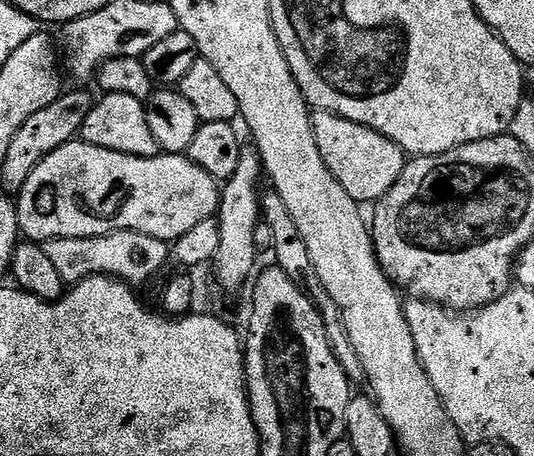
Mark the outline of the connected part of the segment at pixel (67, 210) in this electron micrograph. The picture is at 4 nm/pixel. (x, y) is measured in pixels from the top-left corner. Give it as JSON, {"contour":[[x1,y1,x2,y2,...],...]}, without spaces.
{"contour":[[73,139,68,144,58,147,58,151,46,155,46,159,42,159,42,163,38,163,38,167,34,167,34,175,30,175,30,179,26,179,26,183,18,195,16,210,20,216,21,234,37,243,52,241,55,237,101,237,107,233,115,233,117,229,134,231,142,235,150,235,154,239,174,243,179,237,186,235,186,231,192,230,197,223,202,223,202,219,217,216,220,207,220,191,221,186,216,178,210,176,206,171,202,171,202,167,195,165,186,155,131,157,130,155,122,155,118,151,106,151,102,147,94,147,87,145,85,141]]}

